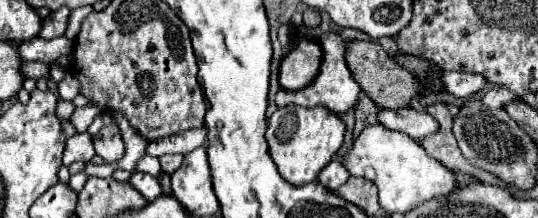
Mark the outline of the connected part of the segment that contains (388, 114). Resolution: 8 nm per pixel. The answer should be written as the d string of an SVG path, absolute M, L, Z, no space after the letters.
M378 108L378 120L382 126L404 132L414 140L420 140L438 130L438 124L432 116L428 116L426 112L416 112L412 108L398 108L398 110Z

